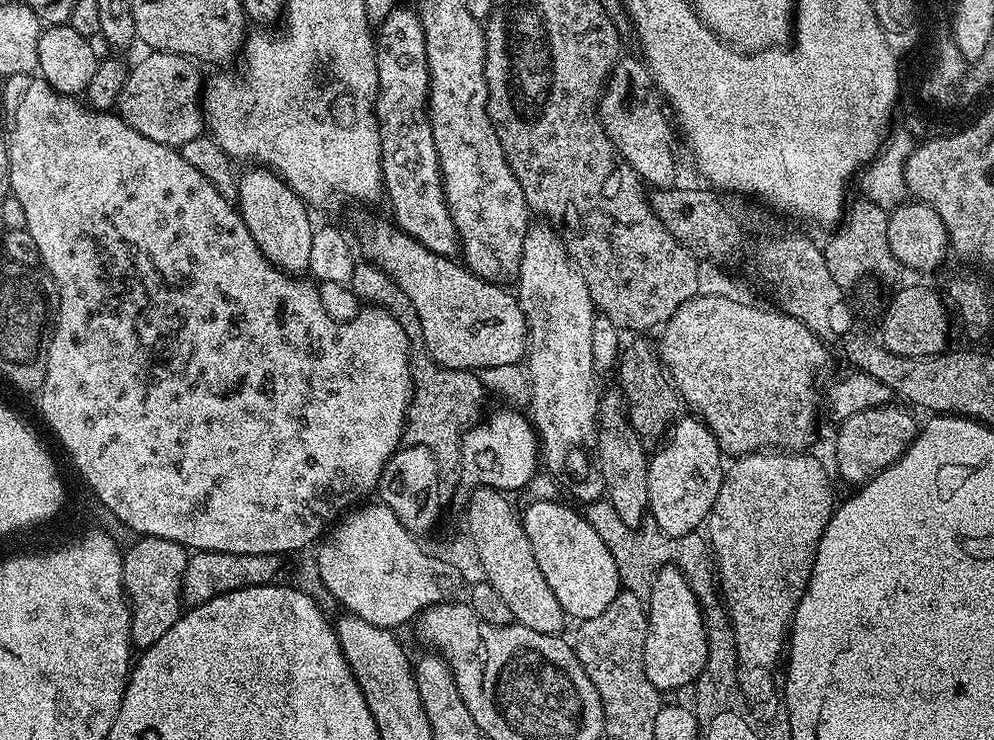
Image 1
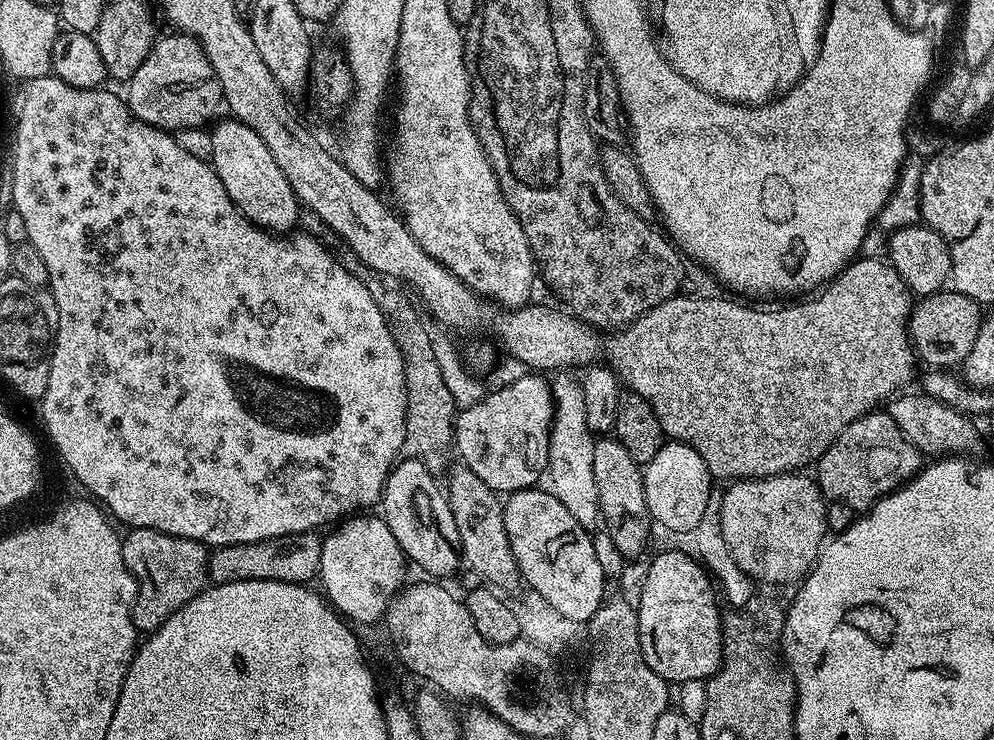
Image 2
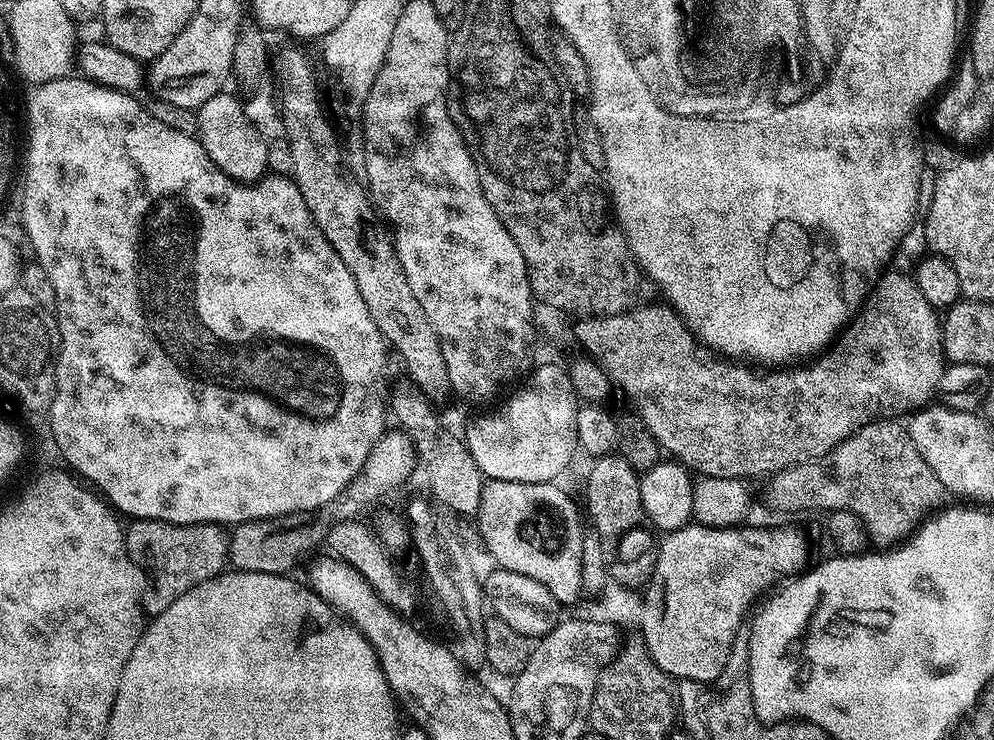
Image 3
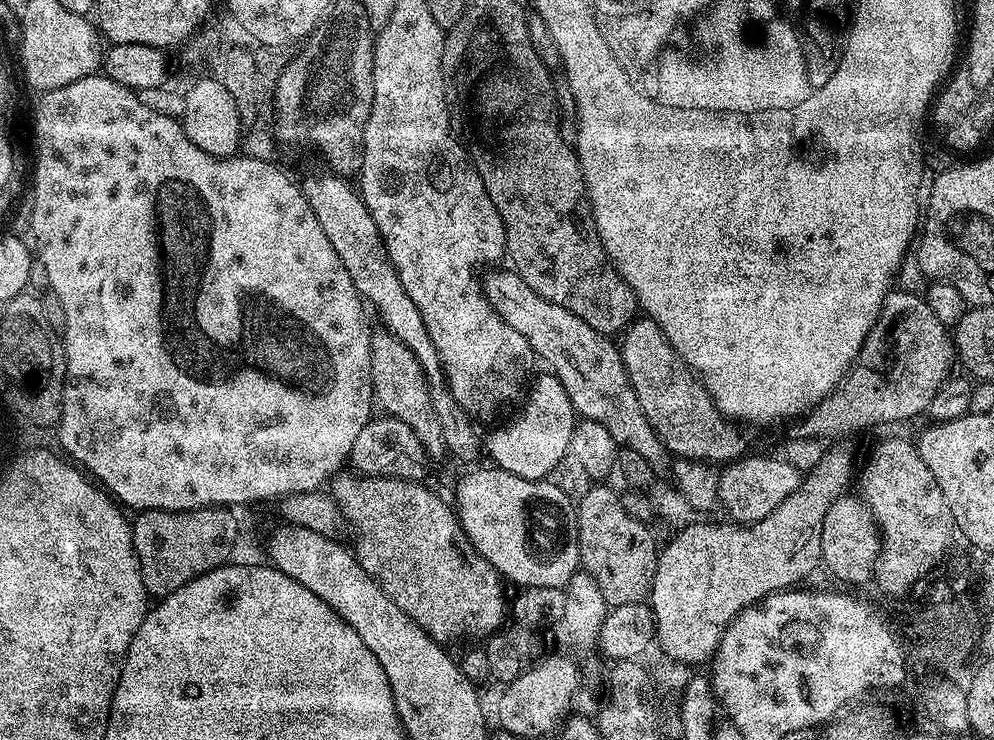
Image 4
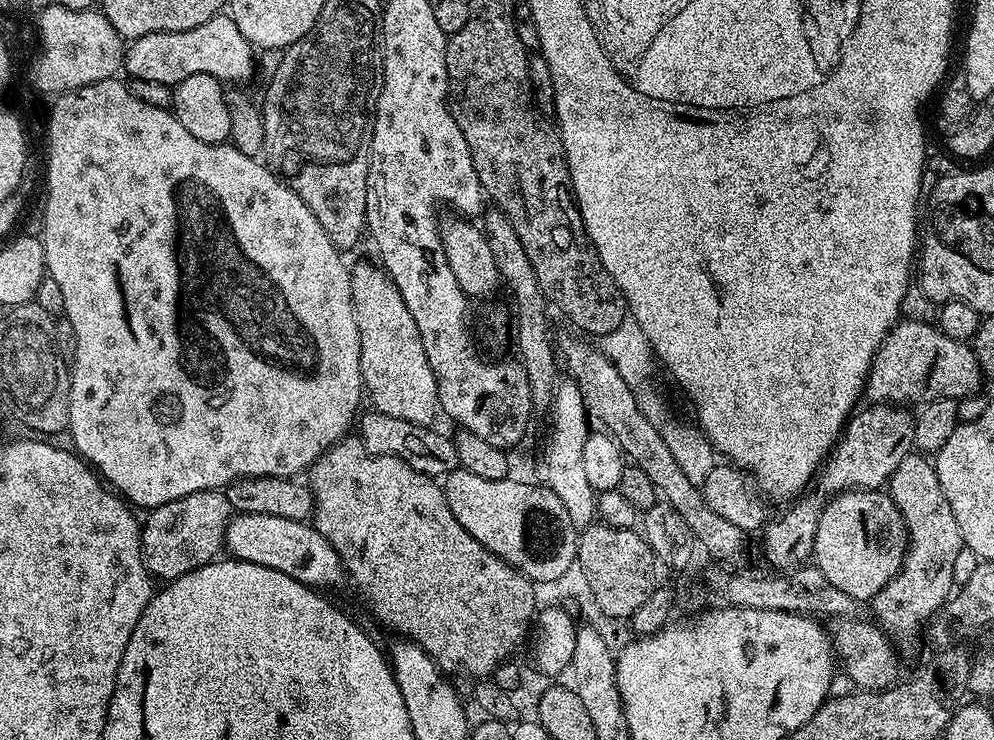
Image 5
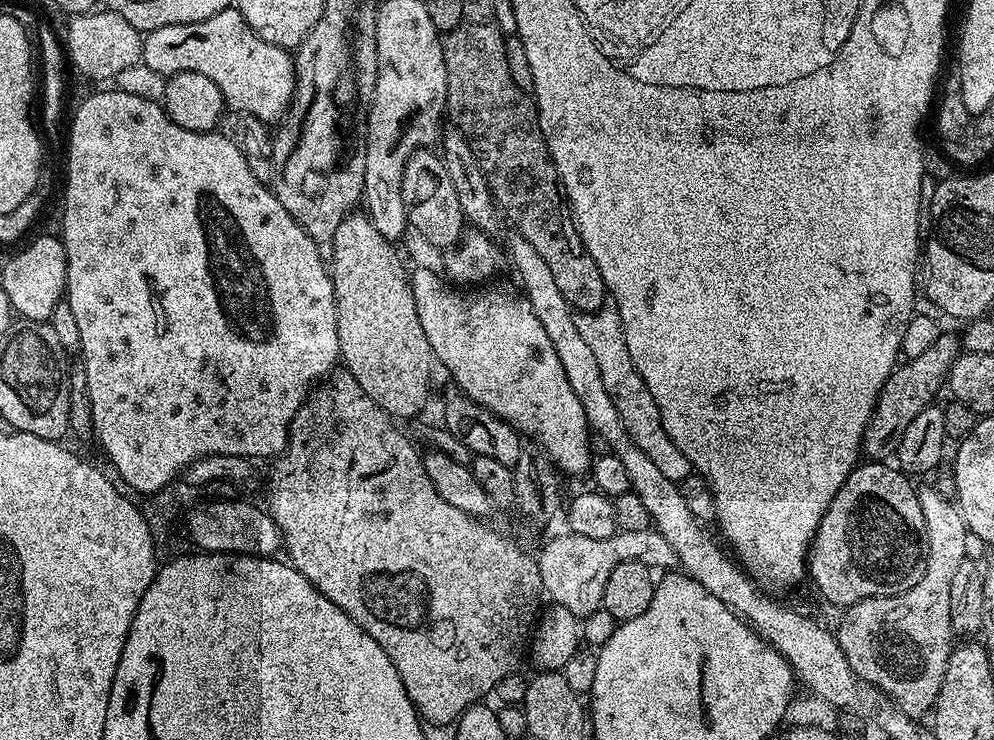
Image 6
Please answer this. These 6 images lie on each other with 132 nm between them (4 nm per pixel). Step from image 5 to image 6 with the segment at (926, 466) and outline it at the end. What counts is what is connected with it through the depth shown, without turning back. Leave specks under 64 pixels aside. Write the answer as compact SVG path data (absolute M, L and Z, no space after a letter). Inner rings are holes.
M920 488L918 492L922 518L924 519L924 538L926 541L926 570L923 578L910 590L900 596L867 596L856 604L847 605L844 621L840 629L835 629L836 641L842 646L842 654L846 654L846 662L850 662L850 670L859 680L874 685L877 690L894 701L905 714L913 718L923 717L931 713L934 706L932 697L936 695L940 675L944 669L944 658L948 640L948 607L950 607L950 582L958 566L969 555L968 540L970 533L960 517L960 510L949 499L944 500L940 493L932 488Z

